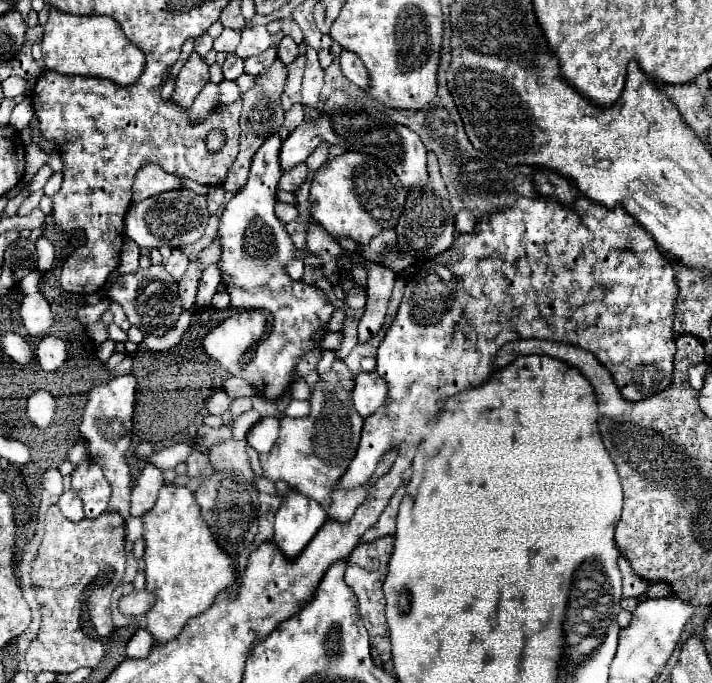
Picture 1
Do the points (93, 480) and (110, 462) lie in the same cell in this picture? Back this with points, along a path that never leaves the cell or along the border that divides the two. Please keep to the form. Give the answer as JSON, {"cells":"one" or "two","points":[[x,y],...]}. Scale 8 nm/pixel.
{"cells":"two","points":[[89,458],[101,466],[104,477],[112,488],[106,511]]}

